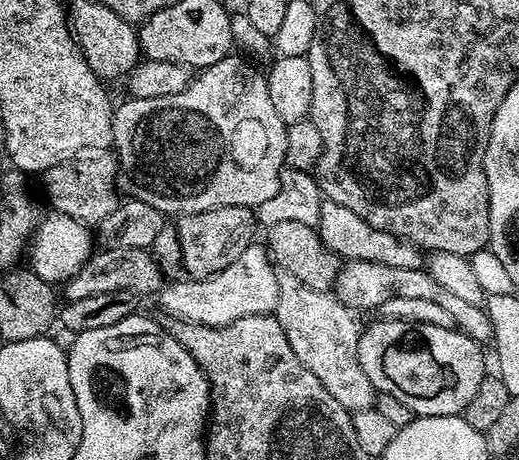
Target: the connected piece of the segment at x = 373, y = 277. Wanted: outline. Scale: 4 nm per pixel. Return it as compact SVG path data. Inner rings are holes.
M346 260L338 267L337 281L332 291L342 304L351 310L357 308L373 308L379 310L387 298L423 298L427 302L436 302L443 306L447 314L451 314L454 325L472 340L489 342L493 338L493 327L489 321L489 313L484 307L463 301L455 294L450 294L440 282L435 282L424 267L419 270L402 270L400 266L387 266L383 262L363 262L362 260Z

